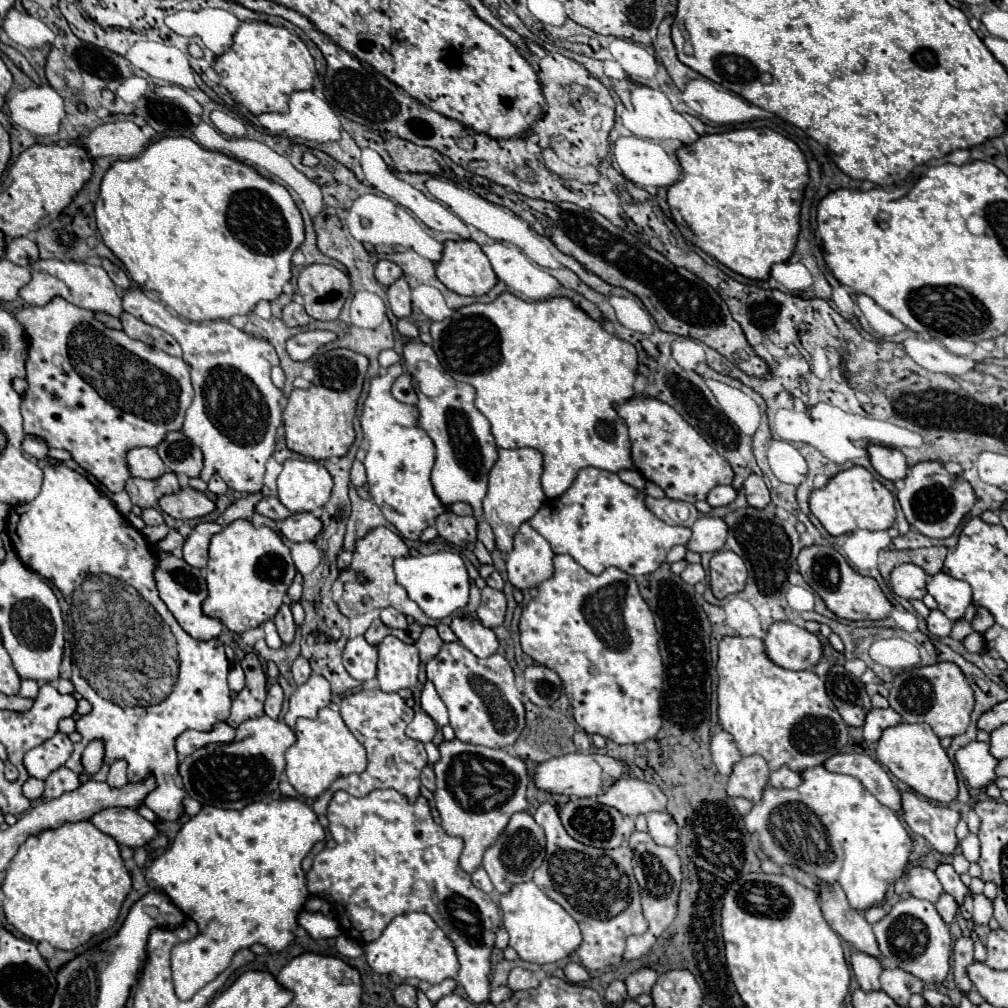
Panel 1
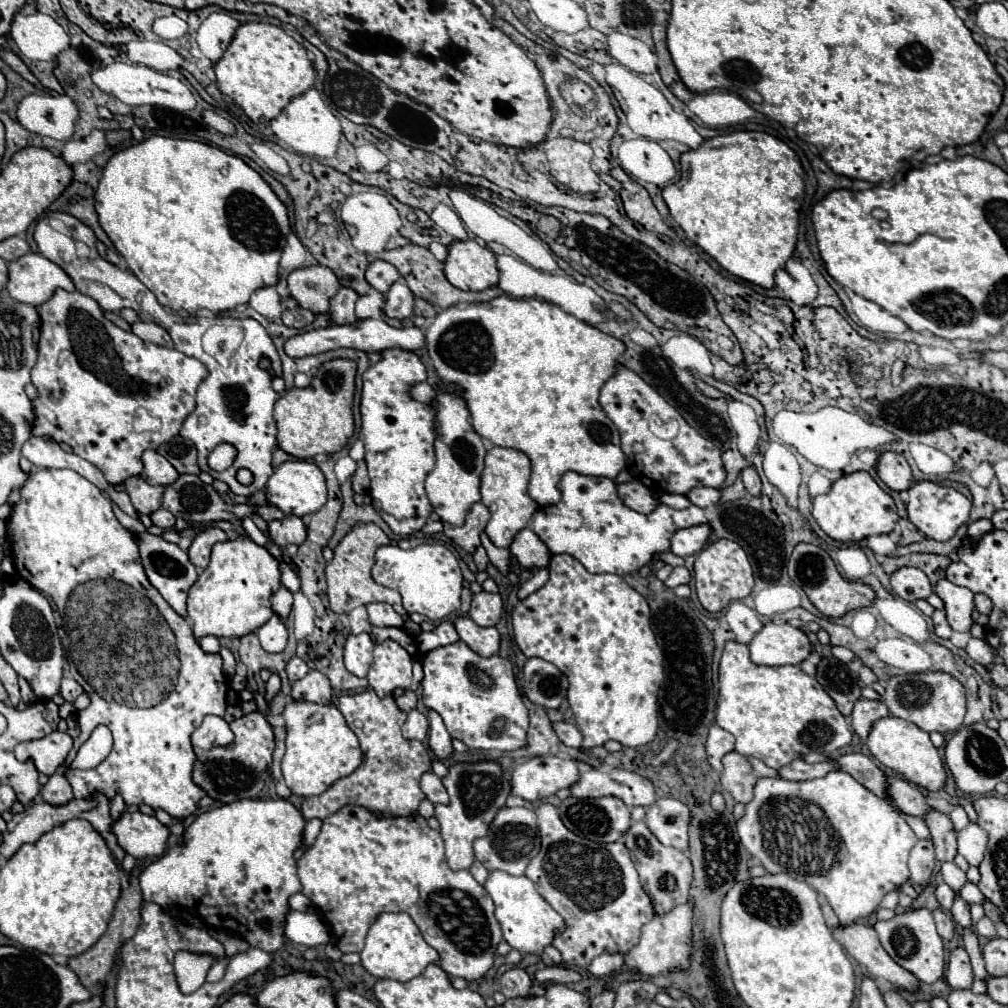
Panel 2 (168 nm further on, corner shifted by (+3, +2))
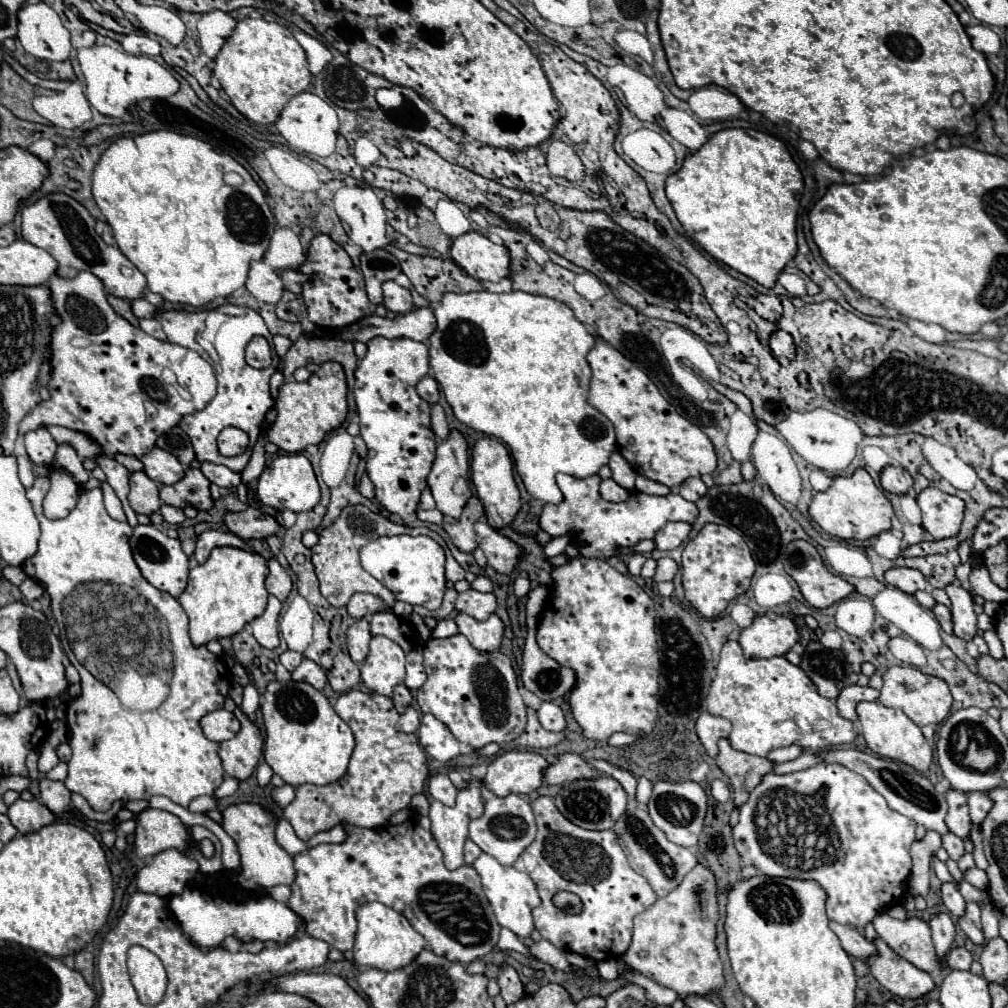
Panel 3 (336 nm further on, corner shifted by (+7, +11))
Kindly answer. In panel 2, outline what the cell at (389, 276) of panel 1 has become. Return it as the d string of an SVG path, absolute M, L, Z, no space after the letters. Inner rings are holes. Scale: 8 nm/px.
M375 260L369 264L367 272L365 272L365 280L379 292L387 292L391 288L393 282L401 280L401 274L399 270L389 264L389 262L383 262L383 260Z

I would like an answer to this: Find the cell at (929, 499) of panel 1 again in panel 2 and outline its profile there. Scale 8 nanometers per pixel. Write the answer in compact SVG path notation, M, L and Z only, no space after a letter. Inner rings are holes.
M921 480L921 482L913 482L911 488L907 490L909 500L905 504L907 508L907 516L911 520L913 526L917 526L917 530L921 530L927 538L933 540L949 540L959 526L963 526L969 520L969 510L971 510L971 500L967 496L963 496L961 492L957 492L955 488L945 488L939 482L931 482L931 480Z

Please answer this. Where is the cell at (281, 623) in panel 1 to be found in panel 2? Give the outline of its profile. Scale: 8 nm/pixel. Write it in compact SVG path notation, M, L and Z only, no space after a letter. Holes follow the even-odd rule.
M283 586L271 596L273 612L275 612L277 616L281 616L283 620L289 616L289 612L291 612L291 604L293 604L293 594L291 594L287 588L283 588Z

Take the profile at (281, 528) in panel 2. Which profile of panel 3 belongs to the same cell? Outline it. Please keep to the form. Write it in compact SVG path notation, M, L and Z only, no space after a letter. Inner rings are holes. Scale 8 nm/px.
M253 507L239 513L225 513L223 523L231 533L235 533L241 539L265 539L269 535L275 535L279 529L273 517L263 515L259 509Z

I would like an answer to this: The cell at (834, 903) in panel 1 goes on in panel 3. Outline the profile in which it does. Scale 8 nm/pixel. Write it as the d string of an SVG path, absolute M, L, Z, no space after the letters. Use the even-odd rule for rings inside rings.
M877 937L875 939L877 955L873 955L867 965L873 973L873 977L893 995L901 999L917 999L927 995L935 983L929 973L917 969L903 957L899 957L895 951L887 947L887 943Z

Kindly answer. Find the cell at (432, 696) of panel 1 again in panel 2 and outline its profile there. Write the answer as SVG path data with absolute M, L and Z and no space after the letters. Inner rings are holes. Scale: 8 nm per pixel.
M429 710L429 746L431 750L435 752L435 756L439 760L443 758L449 758L453 754L453 748L451 748L451 736L443 724L443 718L435 712L435 710Z

